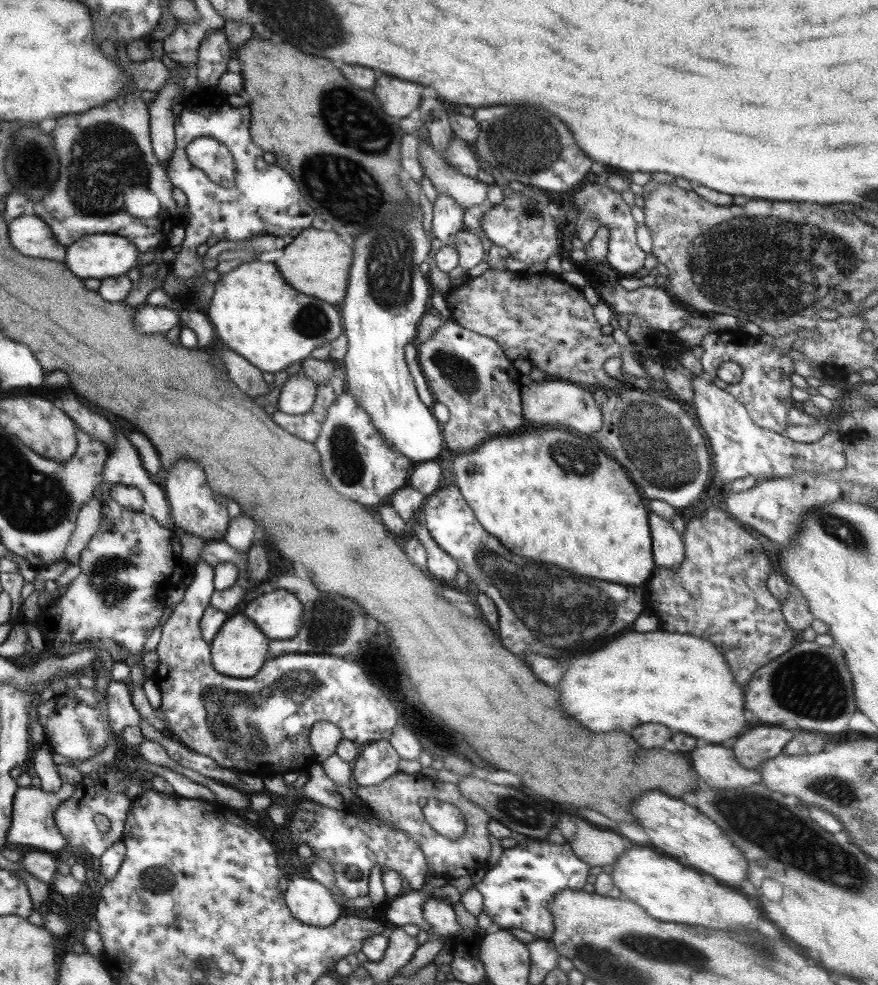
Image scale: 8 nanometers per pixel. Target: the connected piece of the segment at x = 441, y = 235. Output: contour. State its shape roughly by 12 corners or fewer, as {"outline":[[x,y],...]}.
{"outline":[[444,192],[431,206],[433,238],[449,244],[463,226],[463,209]]}

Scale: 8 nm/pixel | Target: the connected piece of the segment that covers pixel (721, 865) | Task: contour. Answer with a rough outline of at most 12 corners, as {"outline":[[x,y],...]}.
{"outline":[[683,799],[633,802],[653,846],[729,888],[748,876],[723,830]]}

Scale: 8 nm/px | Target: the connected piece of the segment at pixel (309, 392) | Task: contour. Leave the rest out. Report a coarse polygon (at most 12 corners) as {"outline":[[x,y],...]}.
{"outline":[[303,372],[280,389],[276,408],[300,415],[311,410],[316,384]]}

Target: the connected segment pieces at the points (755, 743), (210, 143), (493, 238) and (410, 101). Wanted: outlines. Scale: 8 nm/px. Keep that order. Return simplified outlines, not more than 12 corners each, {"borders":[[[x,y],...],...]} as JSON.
{"borders":[[[757,726],[733,744],[746,769],[777,756],[792,729]],[[201,136],[185,148],[189,164],[221,188],[235,182],[220,140]],[[531,185],[483,212],[488,242],[523,266],[559,251],[557,211]],[[378,74],[371,89],[397,120],[419,106],[420,85]]]}

